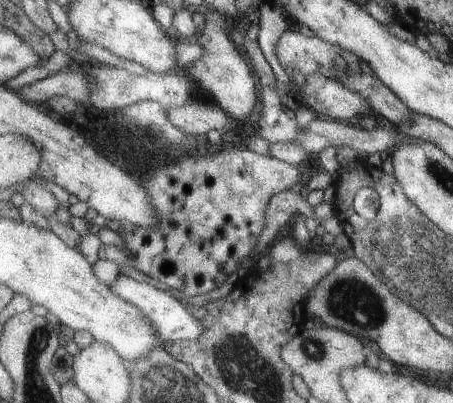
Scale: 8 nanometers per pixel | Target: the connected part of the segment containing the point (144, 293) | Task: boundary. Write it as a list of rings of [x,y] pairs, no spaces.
[[[120,274],[116,281],[111,285],[114,293],[121,295],[124,299],[130,301],[131,304],[137,305],[148,316],[153,325],[154,331],[158,338],[164,342],[177,342],[180,340],[198,339],[202,332],[206,329],[202,323],[191,311],[182,303],[170,295],[168,290],[158,289],[154,285],[138,281],[134,277]]]

